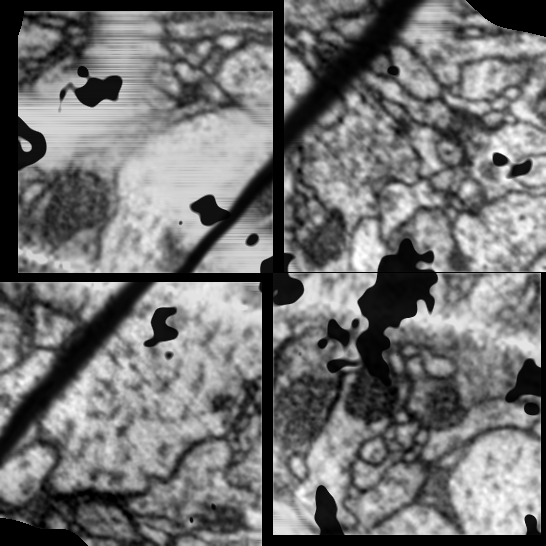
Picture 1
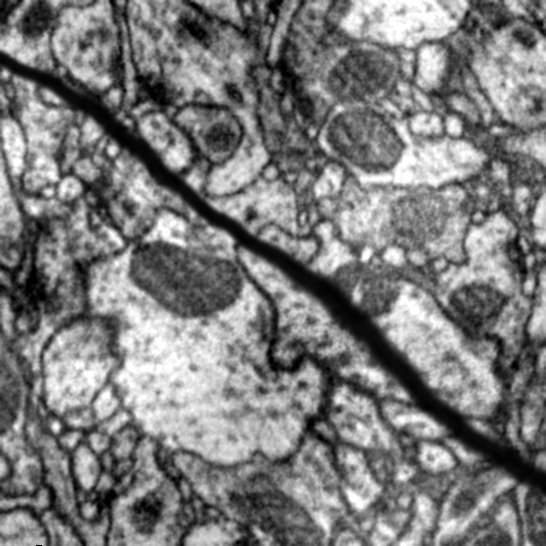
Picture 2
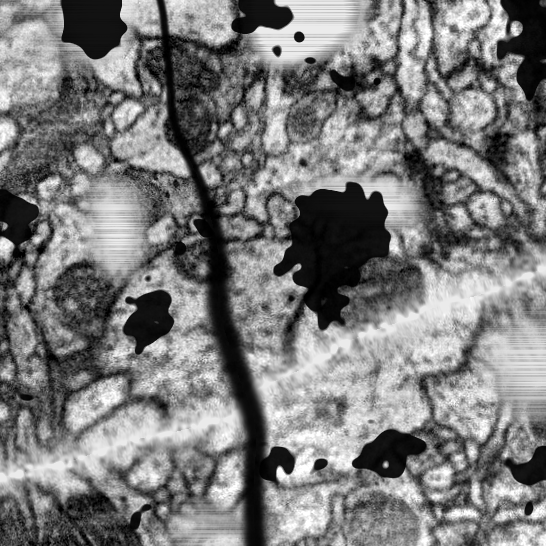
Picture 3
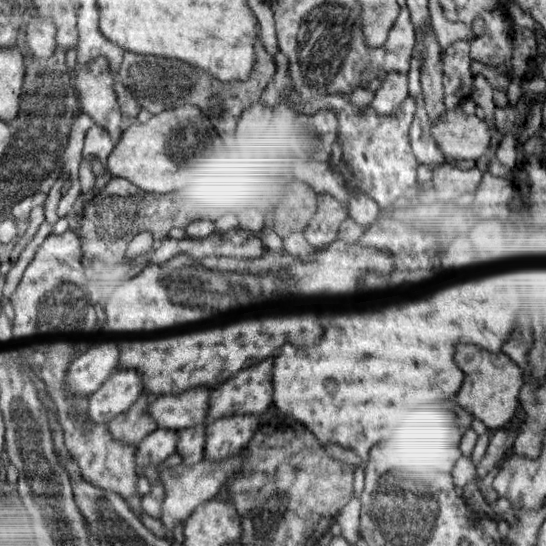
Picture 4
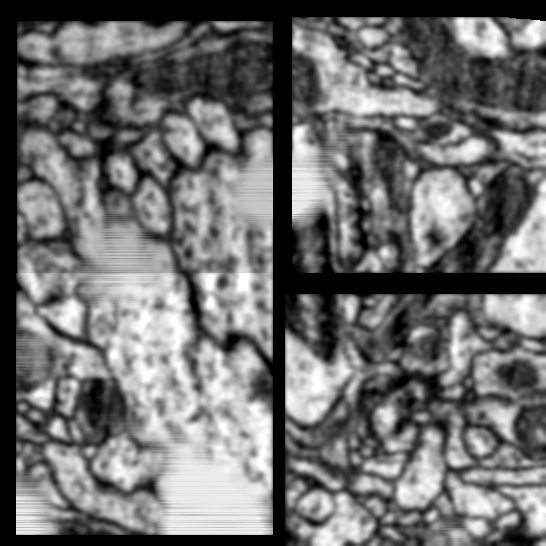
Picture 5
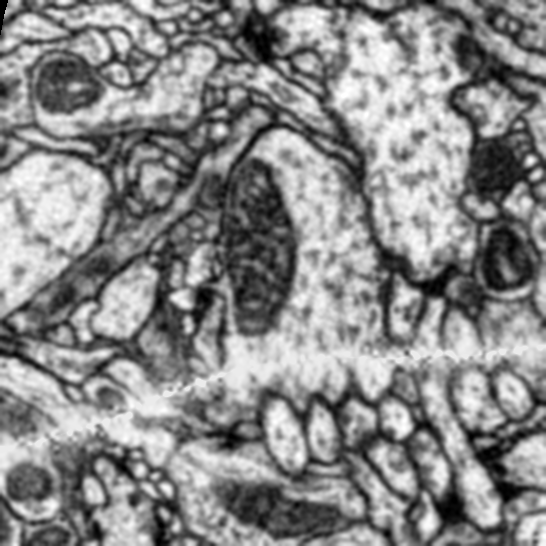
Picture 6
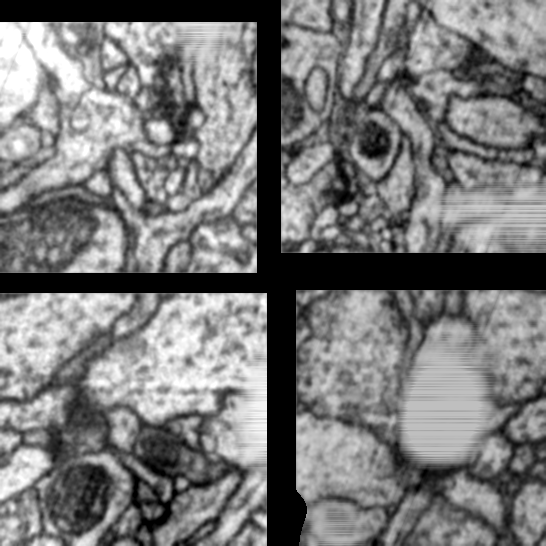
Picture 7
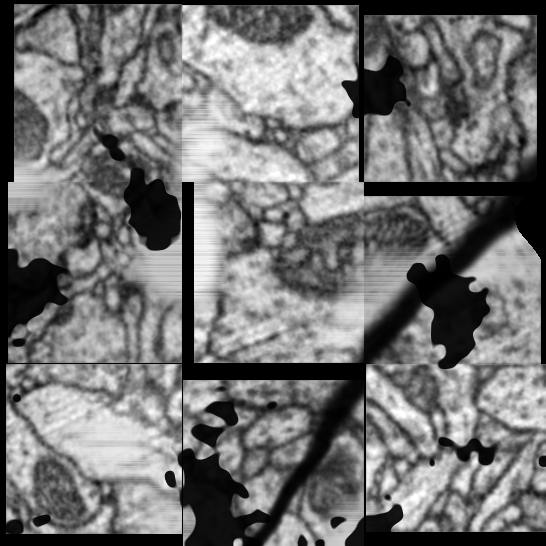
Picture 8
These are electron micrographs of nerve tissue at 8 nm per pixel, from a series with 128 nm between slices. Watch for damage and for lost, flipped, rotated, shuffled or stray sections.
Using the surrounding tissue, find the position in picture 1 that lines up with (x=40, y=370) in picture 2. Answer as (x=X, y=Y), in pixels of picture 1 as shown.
(x=266, y=36)

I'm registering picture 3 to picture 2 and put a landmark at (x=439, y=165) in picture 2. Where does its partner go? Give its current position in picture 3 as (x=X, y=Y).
(x=123, y=149)

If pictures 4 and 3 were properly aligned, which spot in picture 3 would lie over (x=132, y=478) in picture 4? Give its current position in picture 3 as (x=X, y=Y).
(x=142, y=494)

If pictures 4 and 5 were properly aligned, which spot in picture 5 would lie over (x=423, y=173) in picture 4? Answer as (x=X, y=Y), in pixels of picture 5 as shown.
(x=385, y=456)

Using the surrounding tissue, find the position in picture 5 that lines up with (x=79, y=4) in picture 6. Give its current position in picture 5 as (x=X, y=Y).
(x=542, y=508)

